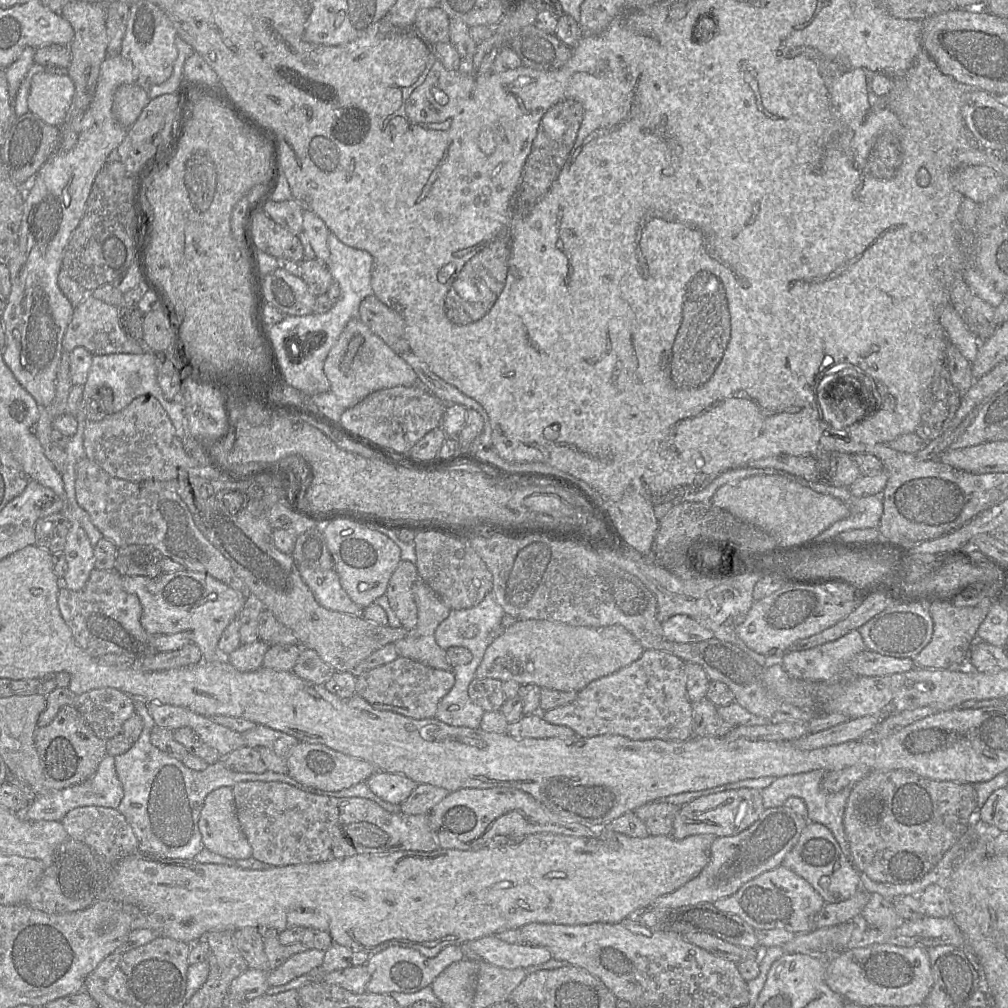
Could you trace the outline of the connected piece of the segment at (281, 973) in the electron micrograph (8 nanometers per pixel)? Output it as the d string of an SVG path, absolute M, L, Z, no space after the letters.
M307 949L291 956L280 967L267 974L270 986L284 985L291 980L310 973L322 965L325 952L318 949Z

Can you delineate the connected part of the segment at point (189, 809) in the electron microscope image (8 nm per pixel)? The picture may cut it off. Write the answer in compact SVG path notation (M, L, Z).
M134 699L134 707L135 713L142 718L143 729L131 748L124 754L115 757L116 774L123 789L123 798L117 810L131 826L141 850L156 856L182 860L194 859L204 848L198 829L198 820L206 796L220 787L232 788L243 781L279 781L303 791L324 796L366 798L389 813L401 813L400 805L391 804L377 797L366 782L360 782L355 786L339 791L315 791L310 786L296 783L288 776L269 770L261 774L233 772L226 768L222 760L208 765L203 771L189 769L183 762L169 757L151 744L150 735L155 723L147 710L147 702Z

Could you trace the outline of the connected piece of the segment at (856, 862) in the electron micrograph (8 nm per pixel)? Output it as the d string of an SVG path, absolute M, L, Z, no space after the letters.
M904 769L870 772L854 785L845 807L843 824L850 845L851 863L858 871L865 873L876 882L909 884L920 880L940 862L945 853L968 831L977 809L977 793L973 784L931 780Z

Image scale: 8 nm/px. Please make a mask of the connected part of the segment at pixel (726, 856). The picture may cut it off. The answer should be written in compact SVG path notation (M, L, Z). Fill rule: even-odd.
M784 806L765 808L747 829L733 836L716 837L709 861L702 871L677 890L656 898L648 908L670 908L695 905L736 893L741 886L760 874L782 865L786 854L795 846L808 820Z

